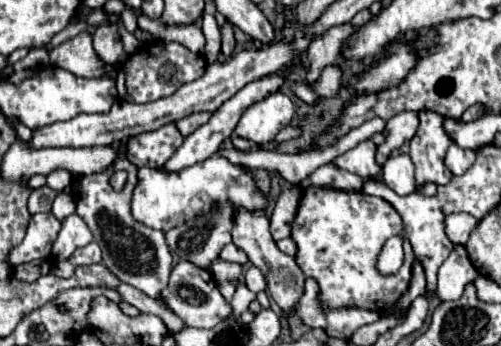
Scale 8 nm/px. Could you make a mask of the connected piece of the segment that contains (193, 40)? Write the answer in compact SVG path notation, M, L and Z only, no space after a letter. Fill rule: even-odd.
M140 18L138 26L142 30L152 32L152 36L158 40L180 42L182 46L186 46L190 52L196 52L196 54L200 54L204 50L204 44L206 44L202 30L194 24L190 24L190 26L164 26L164 24L160 24L160 20Z

